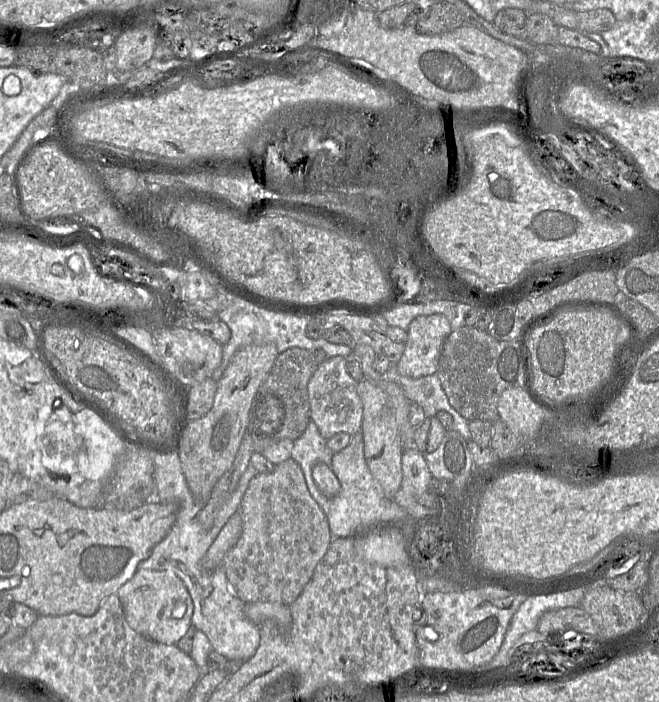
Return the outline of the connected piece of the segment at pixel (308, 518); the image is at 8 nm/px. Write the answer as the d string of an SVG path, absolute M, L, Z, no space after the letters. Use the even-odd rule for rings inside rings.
M291 457L276 465L271 473L256 474L249 482L239 512L243 520L242 534L223 561L231 589L244 603L277 602L291 605L311 580L334 538L327 517L310 494L298 463Z

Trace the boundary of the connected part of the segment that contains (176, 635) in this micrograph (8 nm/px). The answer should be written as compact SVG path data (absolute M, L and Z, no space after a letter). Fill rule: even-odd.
M138 569L117 595L129 625L145 637L163 644L177 644L192 626L193 601L180 578L163 570Z

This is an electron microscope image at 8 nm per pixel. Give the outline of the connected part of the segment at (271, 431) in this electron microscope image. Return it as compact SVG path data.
M293 347L278 354L268 376L260 386L251 410L247 434L254 443L254 452L262 453L269 445L282 439L298 439L311 421L308 383L319 364L328 357L322 349L305 350Z

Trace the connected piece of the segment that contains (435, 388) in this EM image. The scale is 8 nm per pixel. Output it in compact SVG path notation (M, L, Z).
M392 364L384 375L396 383L411 402L420 405L426 417L436 417L439 411L445 410L453 417L453 430L458 431L467 442L472 439L469 420L451 406L437 373L411 378L401 375L396 364Z

